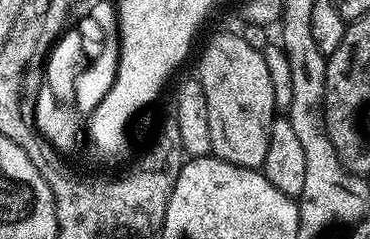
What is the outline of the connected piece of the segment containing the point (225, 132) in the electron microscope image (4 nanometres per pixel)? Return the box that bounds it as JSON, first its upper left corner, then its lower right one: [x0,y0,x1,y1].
[196,32,276,170]

